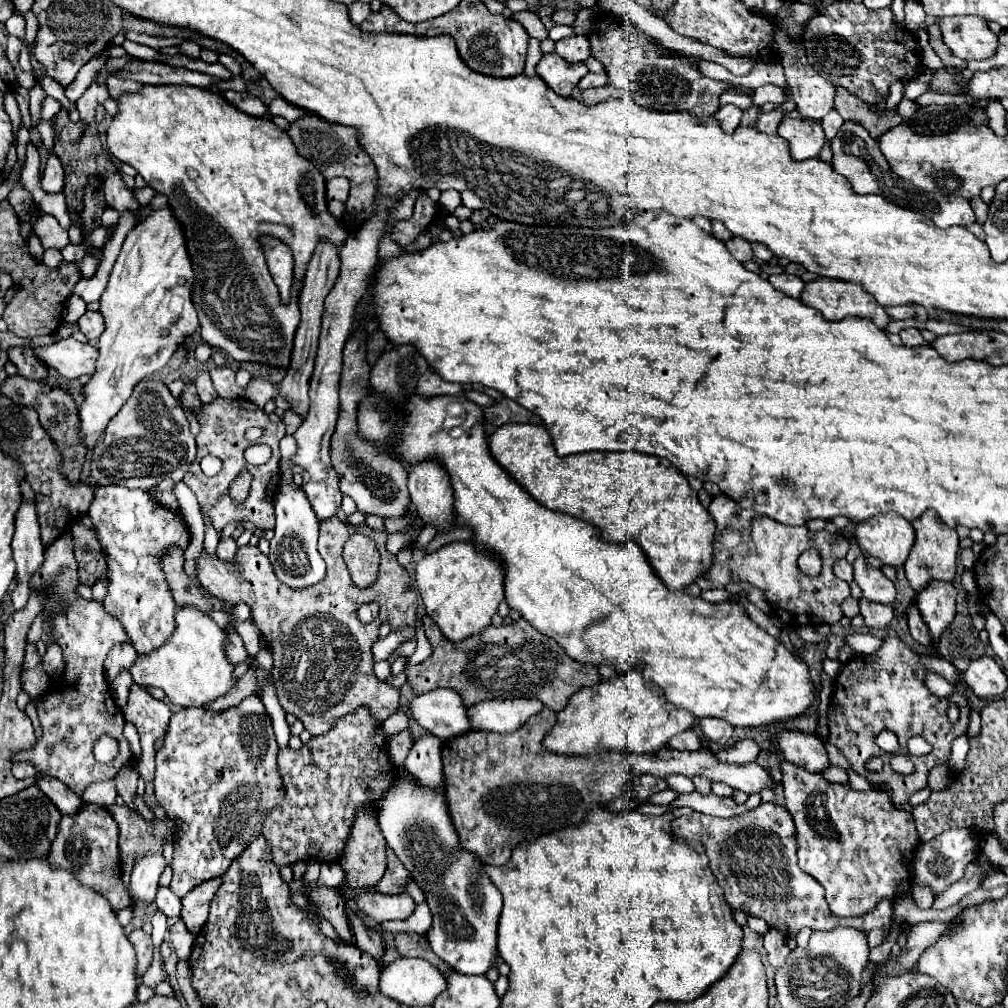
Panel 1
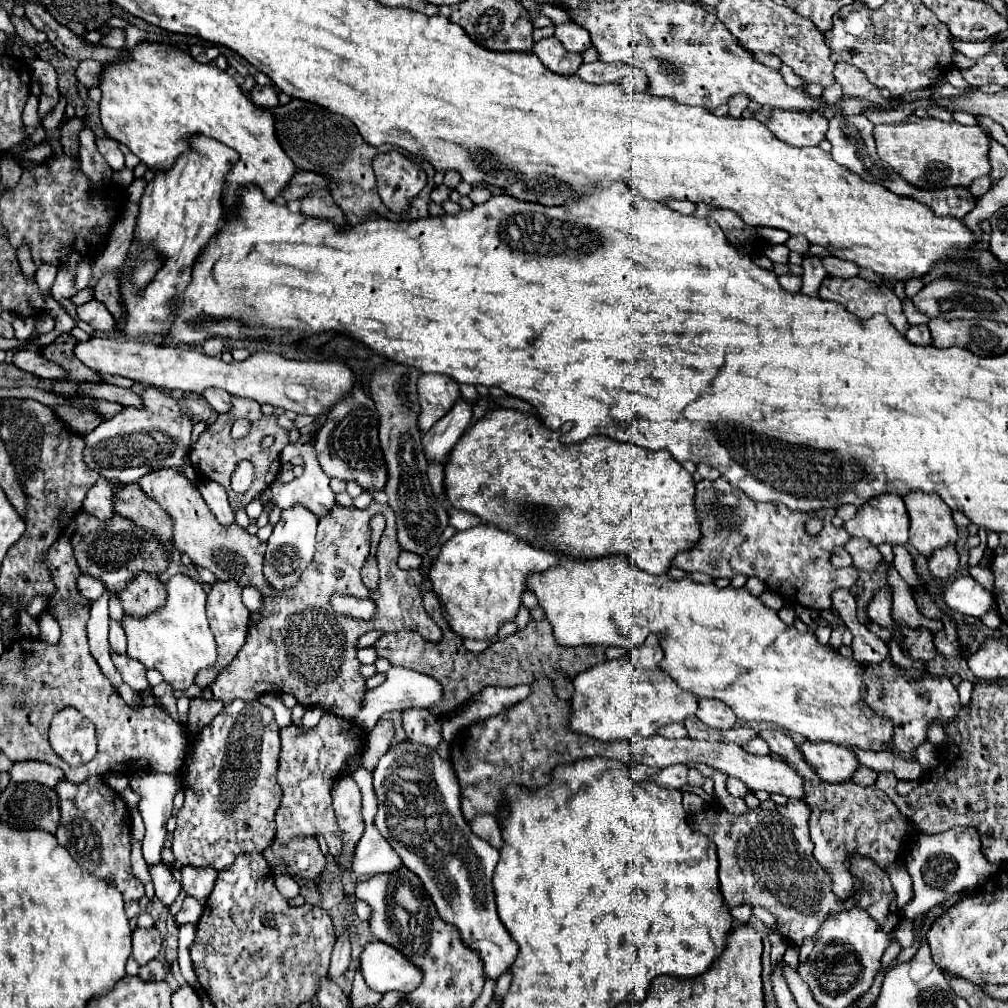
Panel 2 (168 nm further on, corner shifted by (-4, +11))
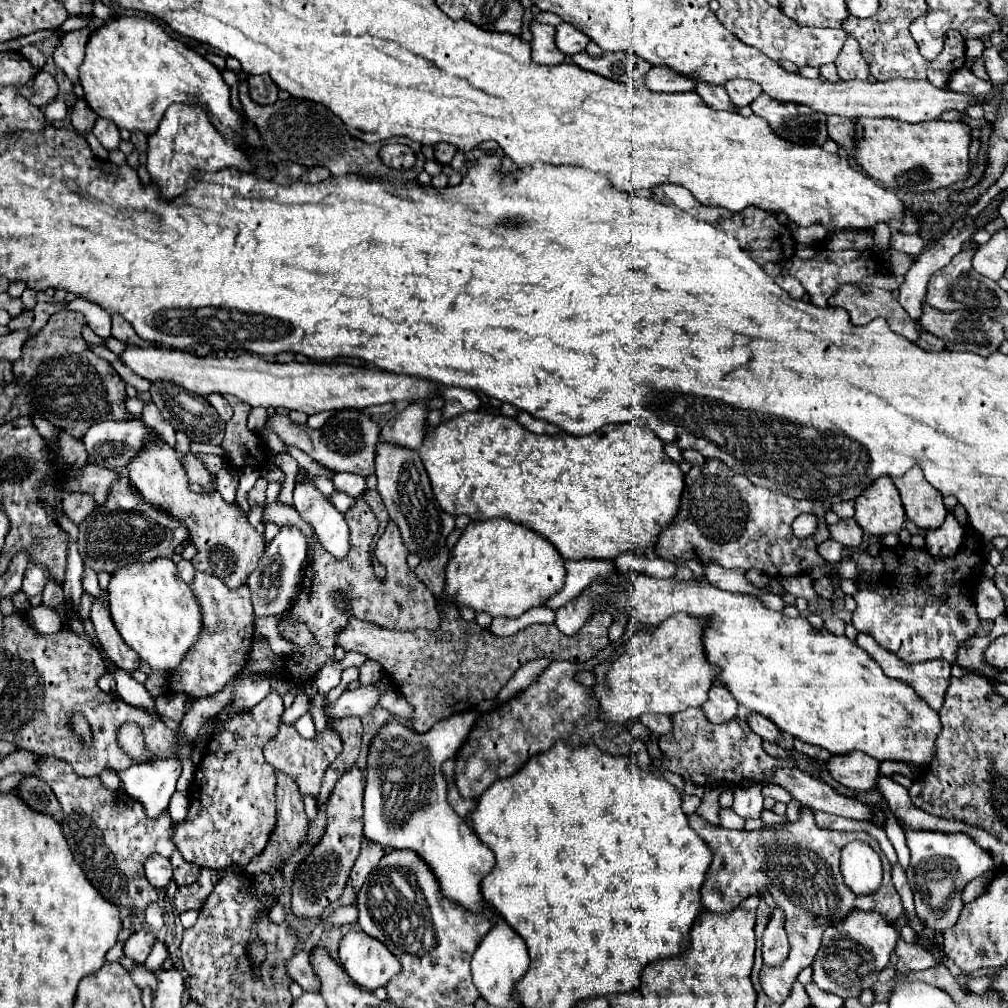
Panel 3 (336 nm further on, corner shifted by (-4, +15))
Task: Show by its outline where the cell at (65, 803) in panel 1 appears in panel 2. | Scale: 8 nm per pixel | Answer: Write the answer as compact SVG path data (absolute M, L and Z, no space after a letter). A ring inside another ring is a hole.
M19 761L13 763L13 767L7 771L9 779L13 783L27 783L35 781L47 787L55 787L57 781L63 779L63 771L55 769L53 765L45 765L41 761Z

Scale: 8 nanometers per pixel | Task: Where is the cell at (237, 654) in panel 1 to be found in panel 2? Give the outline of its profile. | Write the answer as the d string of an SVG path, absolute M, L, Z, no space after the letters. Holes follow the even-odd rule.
M217 581L211 585L211 591L207 595L207 617L209 617L209 625L211 625L211 631L215 635L215 643L217 643L217 661L213 667L209 669L201 669L195 677L195 685L205 689L205 687L211 687L211 683L215 681L215 677L219 675L221 669L225 669L233 659L235 655L239 653L239 649L245 645L245 637L247 637L247 629L249 629L249 609L243 605L241 601L241 587L235 583L235 581Z

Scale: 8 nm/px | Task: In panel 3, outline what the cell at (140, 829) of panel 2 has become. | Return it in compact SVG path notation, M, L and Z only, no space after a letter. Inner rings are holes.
M151 855L144 864L144 873L149 879L149 883L155 887L155 889L167 889L167 885L171 883L173 879L173 867L171 867L171 861L167 857L161 857L161 855Z

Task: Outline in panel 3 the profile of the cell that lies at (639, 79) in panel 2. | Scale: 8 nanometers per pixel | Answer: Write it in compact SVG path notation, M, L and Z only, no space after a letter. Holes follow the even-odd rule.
M651 67L645 77L645 87L651 91L691 91L697 81L691 81L667 67Z

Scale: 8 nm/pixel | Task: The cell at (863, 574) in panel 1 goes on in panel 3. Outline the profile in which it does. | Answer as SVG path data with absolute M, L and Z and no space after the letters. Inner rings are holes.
M855 519L839 521L837 525L829 525L829 529L831 529L831 539L839 541L847 549L859 549L863 543L863 531Z

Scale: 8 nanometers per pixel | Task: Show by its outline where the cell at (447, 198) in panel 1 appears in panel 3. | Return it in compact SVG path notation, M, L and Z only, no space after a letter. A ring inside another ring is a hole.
M437 145L435 147L435 159L441 163L441 165L449 165L451 159L455 155L455 149L451 145Z

